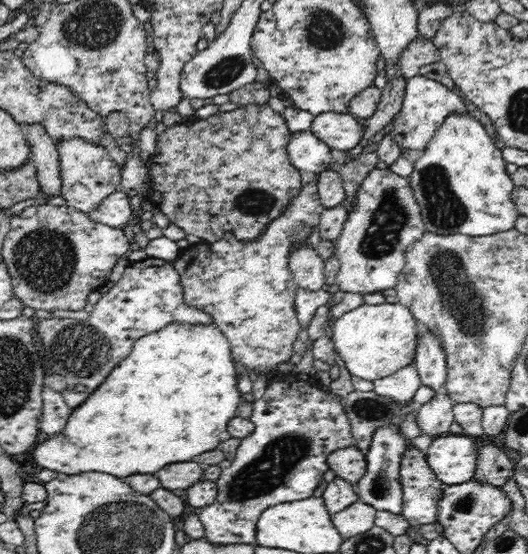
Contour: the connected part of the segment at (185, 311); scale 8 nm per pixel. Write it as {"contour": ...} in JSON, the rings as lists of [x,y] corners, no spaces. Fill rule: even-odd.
{"contour":[[[147,258],[142,261],[128,263],[122,275],[122,278],[118,282],[116,282],[112,288],[101,295],[100,300],[96,304],[94,304],[94,308],[89,313],[88,319],[82,322],[76,322],[75,319],[57,317],[50,319],[39,319],[36,321],[36,334],[38,337],[40,350],[42,352],[42,356],[44,358],[49,373],[58,373],[58,375],[63,375],[67,379],[68,386],[61,393],[64,399],[66,399],[66,404],[68,404],[68,408],[76,409],[80,405],[82,405],[82,403],[84,403],[84,401],[93,393],[93,391],[95,391],[103,383],[104,379],[108,377],[108,374],[116,367],[116,365],[118,365],[120,361],[122,361],[122,359],[124,359],[132,351],[132,348],[134,347],[134,342],[138,338],[141,338],[144,334],[154,333],[156,330],[162,329],[165,325],[171,324],[172,322],[180,322],[181,324],[188,324],[190,326],[208,325],[213,323],[212,316],[209,316],[208,313],[202,312],[202,310],[198,310],[194,308],[194,306],[188,306],[188,304],[184,302],[184,296],[182,296],[182,293],[183,289],[180,281],[180,276],[178,275],[178,273],[176,273],[176,270],[174,270],[172,262],[156,258]],[[78,385],[84,386],[84,391],[77,391],[75,388],[77,388]]]}

